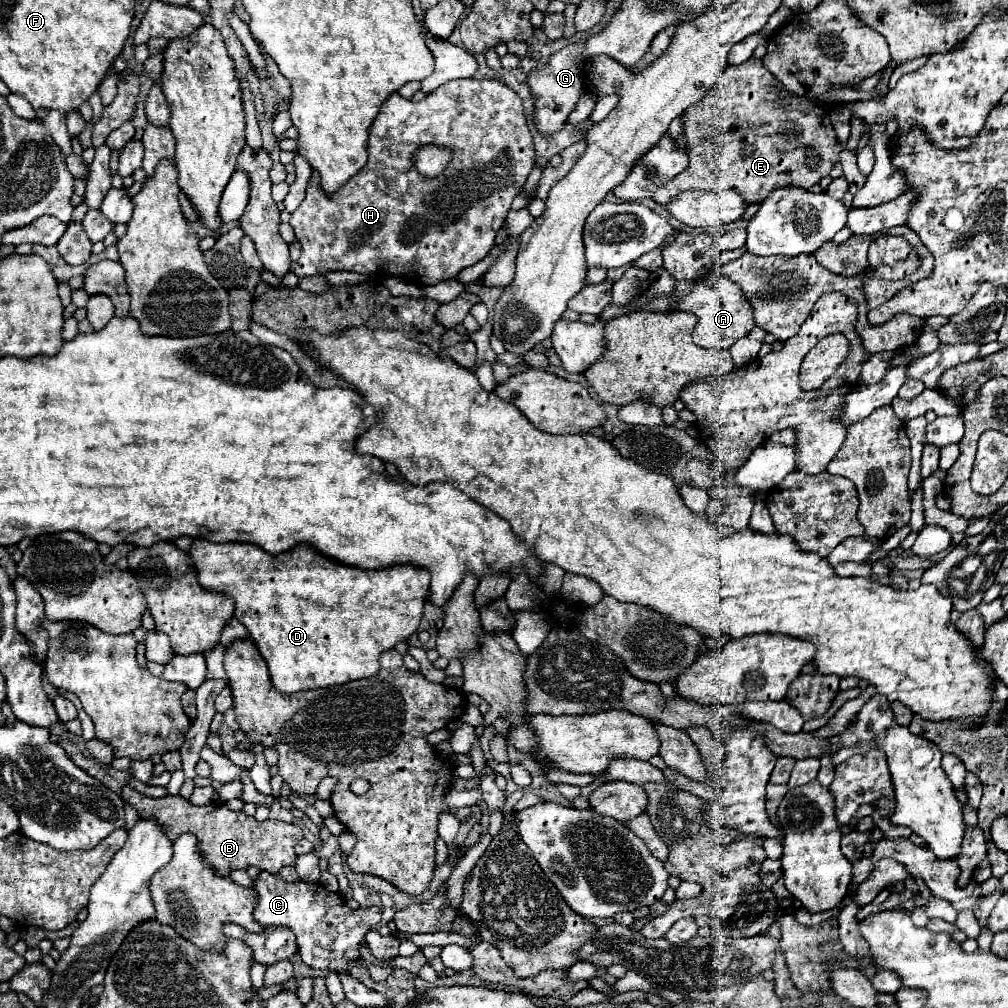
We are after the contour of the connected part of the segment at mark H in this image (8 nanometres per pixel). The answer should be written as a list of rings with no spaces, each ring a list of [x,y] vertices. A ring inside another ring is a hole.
[[[450,80],[420,102],[392,94],[382,104],[370,128],[368,164],[362,172],[350,178],[334,196],[322,192],[318,176],[312,172],[306,198],[290,218],[296,240],[302,244],[302,254],[292,272],[298,278],[308,278],[340,270],[376,274],[380,268],[388,276],[418,276],[418,284],[422,286],[452,280],[460,270],[480,262],[490,252],[496,230],[500,230],[514,196],[524,186],[534,160],[536,154],[522,112],[522,100],[500,80]],[[426,144],[452,150],[450,164],[442,176],[432,180],[420,176],[414,168],[414,154]]]

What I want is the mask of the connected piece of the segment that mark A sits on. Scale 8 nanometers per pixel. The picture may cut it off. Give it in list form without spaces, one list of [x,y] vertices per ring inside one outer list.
[[[712,270],[708,276],[698,280],[688,294],[682,294],[674,300],[676,310],[692,312],[698,316],[694,342],[702,348],[732,348],[738,338],[750,334],[754,324],[754,312],[750,302],[746,300],[742,288],[734,284],[730,278],[722,276],[720,270]]]

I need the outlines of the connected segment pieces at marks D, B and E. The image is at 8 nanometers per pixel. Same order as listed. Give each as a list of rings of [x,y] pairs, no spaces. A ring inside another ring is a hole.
[[[196,538],[190,556],[198,570],[198,582],[206,590],[224,592],[236,600],[238,620],[248,628],[250,638],[266,660],[272,686],[284,694],[338,686],[378,674],[380,654],[392,650],[396,642],[408,640],[418,630],[430,588],[428,570],[410,564],[374,572],[360,570],[328,560],[308,546],[272,556],[254,544],[214,544]]]
[[[130,786],[122,788],[122,798],[124,802],[132,804],[142,818],[154,816],[170,840],[176,840],[184,832],[194,834],[198,840],[198,850],[206,856],[206,862],[222,878],[226,878],[232,870],[246,870],[250,866],[256,866],[270,874],[278,874],[284,866],[294,866],[294,846],[304,836],[303,829],[298,824],[286,824],[280,820],[258,822],[256,818],[246,816],[242,810],[234,812],[220,802],[208,806],[194,806],[190,800],[184,800],[182,796],[150,798],[136,792]]]
[[[750,58],[740,66],[728,66],[718,84],[714,84],[714,88],[710,88],[710,92],[706,92],[698,104],[684,112],[684,136],[690,166],[674,180],[660,186],[652,198],[660,206],[666,206],[684,190],[722,192],[734,188],[748,204],[752,204],[762,202],[774,188],[796,186],[808,190],[810,186],[818,184],[838,162],[842,144],[830,120],[798,120],[798,105],[805,107],[808,103],[814,104],[813,101],[807,96],[790,94],[758,58]]]

